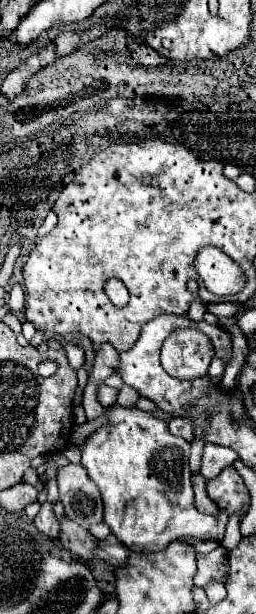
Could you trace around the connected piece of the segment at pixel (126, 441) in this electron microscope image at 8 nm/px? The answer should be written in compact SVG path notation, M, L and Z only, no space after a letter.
M112 406L104 412L108 424L96 430L82 448L82 464L86 466L90 478L100 488L104 500L104 522L110 526L112 534L132 552L158 552L164 550L172 540L196 538L196 540L222 540L228 514L200 514L192 500L190 484L190 442L180 436L172 436L168 424L160 418L154 418L150 412L138 408Z

